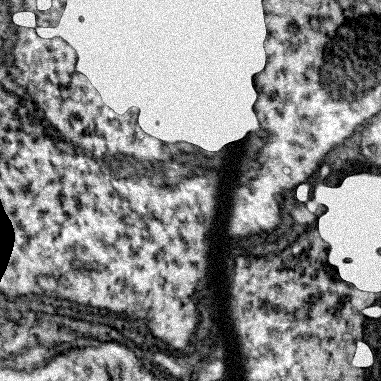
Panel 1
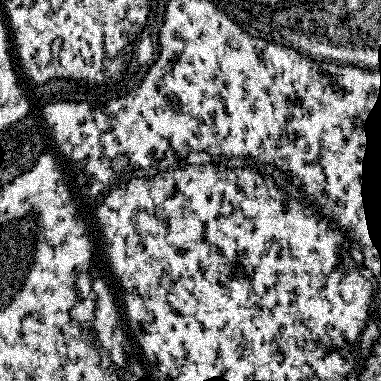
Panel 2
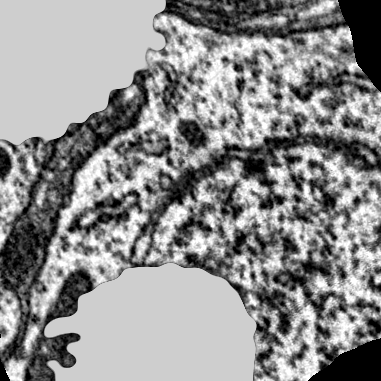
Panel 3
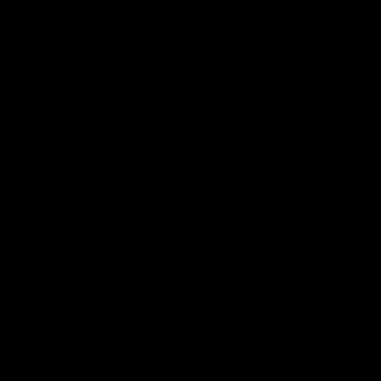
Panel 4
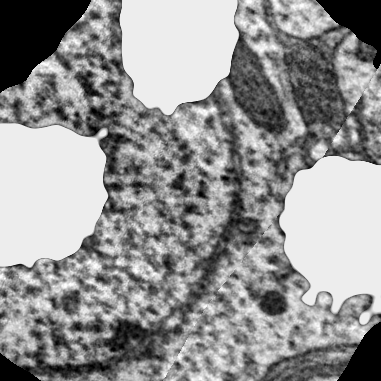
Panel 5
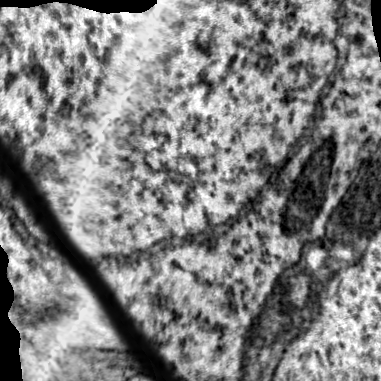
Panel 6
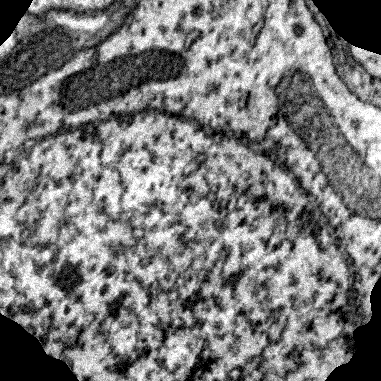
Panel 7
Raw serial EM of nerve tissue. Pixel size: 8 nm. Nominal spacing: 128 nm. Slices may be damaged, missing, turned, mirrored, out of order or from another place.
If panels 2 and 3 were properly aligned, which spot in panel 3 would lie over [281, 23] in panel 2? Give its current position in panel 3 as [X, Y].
[253, 15]

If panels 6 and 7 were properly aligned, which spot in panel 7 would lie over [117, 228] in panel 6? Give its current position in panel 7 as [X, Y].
[239, 179]

